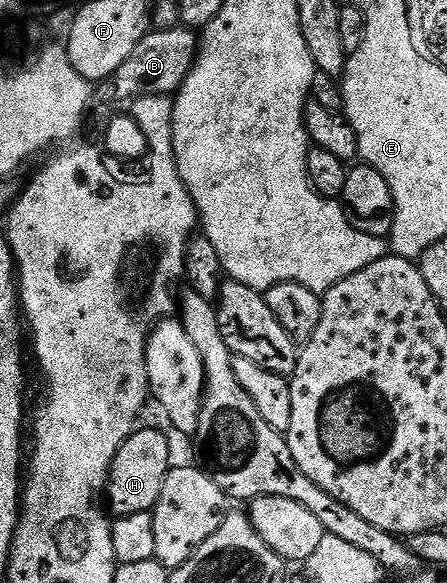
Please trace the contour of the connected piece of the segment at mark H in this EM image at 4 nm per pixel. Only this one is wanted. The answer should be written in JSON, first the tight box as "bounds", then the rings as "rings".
{"bounds":[105,427,172,517],"rings":[[[151,427],[145,428],[144,431],[143,428],[137,429],[121,445],[121,449],[115,455],[111,471],[107,474],[105,503],[110,514],[118,517],[129,513],[154,511],[157,497],[161,497],[161,485],[165,485],[165,477],[172,466],[170,441]]]}

